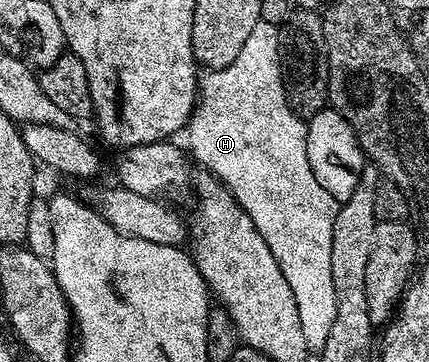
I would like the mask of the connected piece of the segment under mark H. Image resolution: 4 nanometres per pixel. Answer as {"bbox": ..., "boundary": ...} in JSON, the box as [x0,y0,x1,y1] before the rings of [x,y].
{"bbox":[185,20,339,343],"boundary":[[[259,20],[249,34],[245,47],[224,69],[213,69],[202,78],[195,112],[185,126],[190,156],[201,161],[227,189],[255,224],[255,230],[269,245],[281,275],[289,283],[297,311],[303,319],[303,334],[311,343],[322,343],[329,335],[333,315],[337,315],[337,299],[333,291],[333,223],[339,205],[317,183],[307,158],[307,121],[298,117],[287,101],[283,86],[283,68],[279,65],[280,26]]]}

